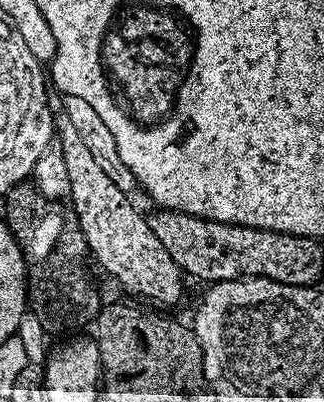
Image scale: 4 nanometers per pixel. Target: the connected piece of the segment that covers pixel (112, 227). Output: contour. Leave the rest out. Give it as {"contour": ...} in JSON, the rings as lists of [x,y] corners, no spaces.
{"contour":[[[61,112],[55,118],[55,138],[59,143],[59,149],[63,156],[63,161],[67,163],[67,174],[70,180],[70,199],[77,218],[80,220],[81,230],[85,239],[89,242],[90,251],[99,260],[100,266],[121,283],[133,286],[135,293],[151,298],[157,302],[162,302],[165,306],[175,305],[183,296],[183,272],[171,259],[171,254],[167,252],[159,238],[152,232],[146,215],[141,214],[129,200],[130,195],[123,191],[111,178],[107,172],[103,171],[95,160],[87,143],[80,136],[75,128],[74,121],[67,113]]]}

